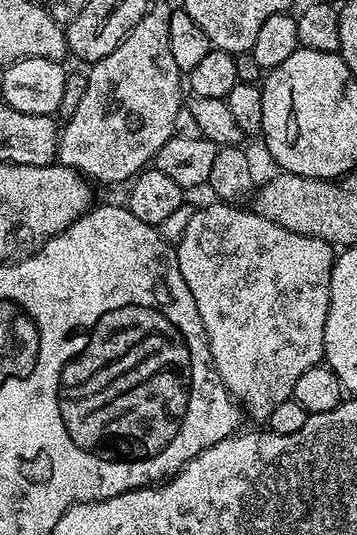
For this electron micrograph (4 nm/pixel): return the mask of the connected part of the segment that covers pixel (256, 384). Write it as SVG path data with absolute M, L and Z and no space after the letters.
M232 203L212 204L216 205L208 205L205 209L197 208L193 212L190 223L186 223L186 231L175 246L178 267L182 271L182 279L186 279L186 287L190 287L190 295L194 295L194 307L198 307L198 315L202 315L202 327L208 336L208 346L212 363L216 366L216 374L220 376L220 381L228 388L233 398L242 406L243 412L247 416L249 413L254 420L264 423L267 422L270 411L278 407L278 403L291 398L298 375L302 375L302 371L310 371L310 367L321 364L324 355L326 315L330 307L330 275L332 265L336 261L336 253L329 242L286 231L286 227L278 227L270 223L270 219L253 213L251 208L237 207Z

